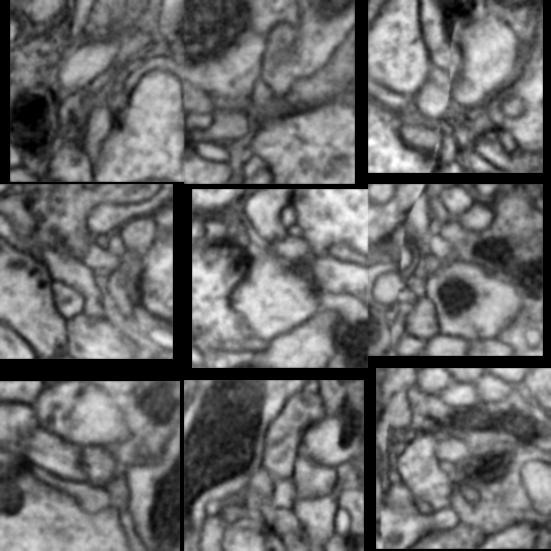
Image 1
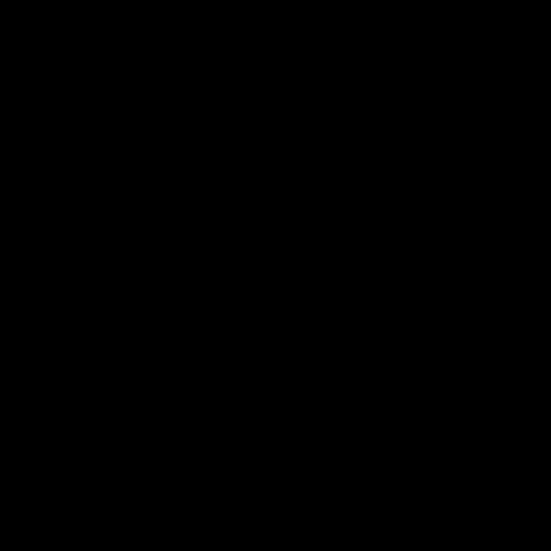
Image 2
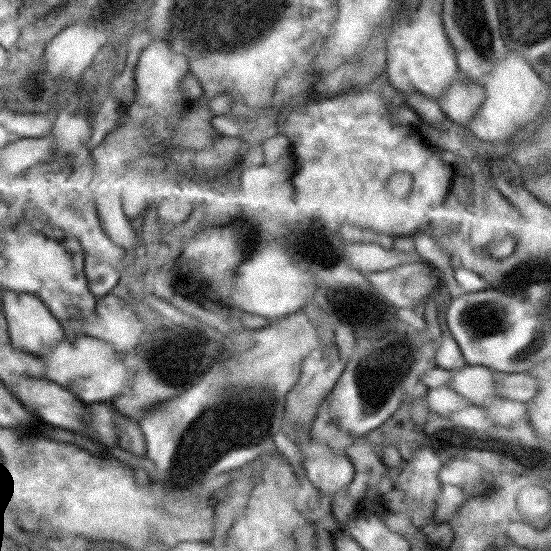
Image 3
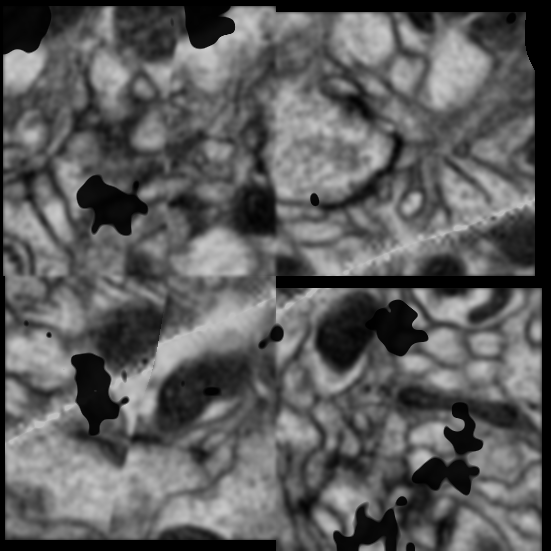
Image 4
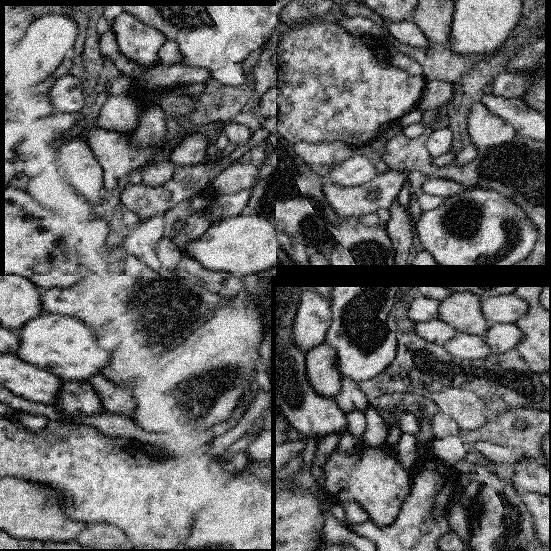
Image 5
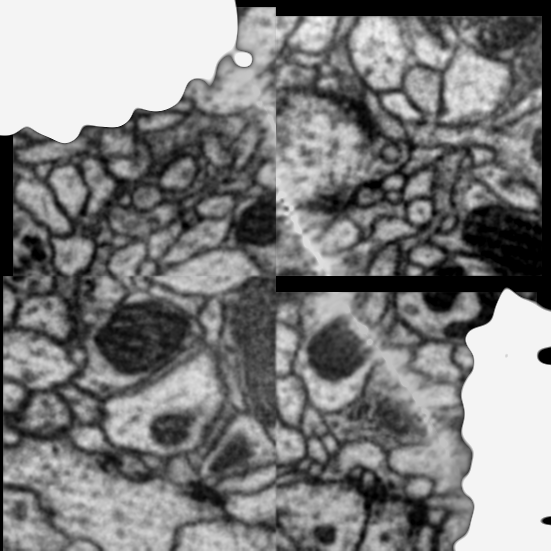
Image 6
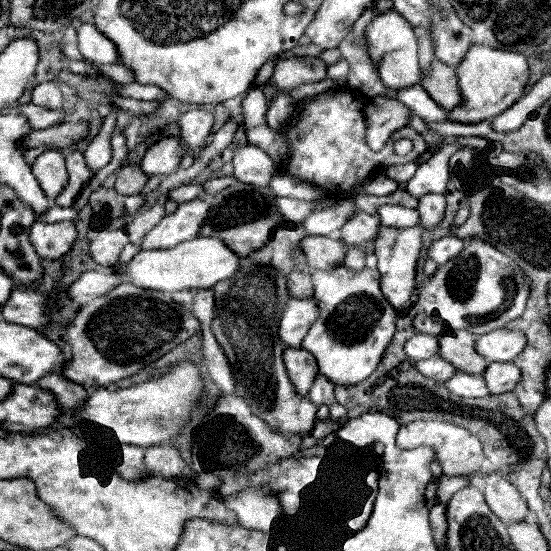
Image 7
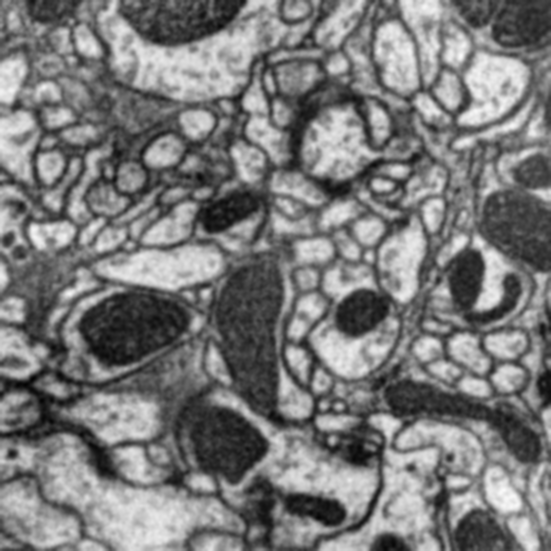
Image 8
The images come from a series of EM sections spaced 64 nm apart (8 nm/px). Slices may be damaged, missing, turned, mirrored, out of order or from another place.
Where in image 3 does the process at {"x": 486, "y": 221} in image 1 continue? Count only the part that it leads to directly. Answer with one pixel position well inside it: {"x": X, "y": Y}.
{"x": 504, "y": 249}

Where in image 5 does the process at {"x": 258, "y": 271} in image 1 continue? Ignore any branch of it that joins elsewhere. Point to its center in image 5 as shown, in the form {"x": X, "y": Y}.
{"x": 242, "y": 246}

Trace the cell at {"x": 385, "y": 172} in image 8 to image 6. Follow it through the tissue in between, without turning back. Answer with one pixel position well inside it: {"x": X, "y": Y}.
{"x": 393, "y": 183}

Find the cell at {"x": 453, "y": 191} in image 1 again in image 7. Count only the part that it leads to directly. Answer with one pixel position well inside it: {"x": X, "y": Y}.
{"x": 432, "y": 207}

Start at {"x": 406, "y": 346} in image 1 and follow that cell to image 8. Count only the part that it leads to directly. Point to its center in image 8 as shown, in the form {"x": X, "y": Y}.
{"x": 427, "y": 347}

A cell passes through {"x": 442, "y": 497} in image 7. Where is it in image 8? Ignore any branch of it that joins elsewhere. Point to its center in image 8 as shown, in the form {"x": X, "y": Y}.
{"x": 453, "y": 484}

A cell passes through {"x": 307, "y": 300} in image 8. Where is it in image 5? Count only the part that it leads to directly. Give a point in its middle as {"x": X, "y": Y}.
{"x": 313, "y": 319}

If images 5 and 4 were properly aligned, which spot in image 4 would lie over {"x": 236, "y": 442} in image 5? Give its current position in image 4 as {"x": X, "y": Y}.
{"x": 225, "y": 440}

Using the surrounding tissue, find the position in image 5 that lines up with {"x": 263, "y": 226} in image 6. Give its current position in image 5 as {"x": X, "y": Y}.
{"x": 275, "y": 196}

